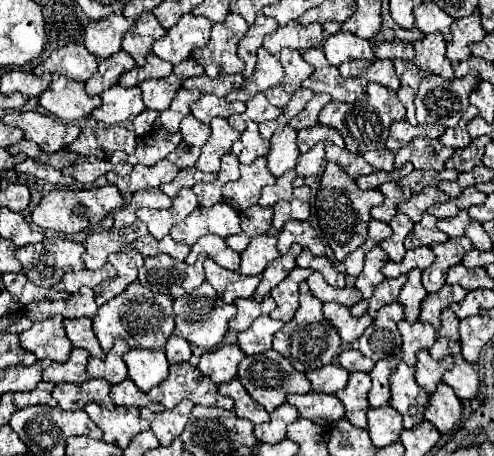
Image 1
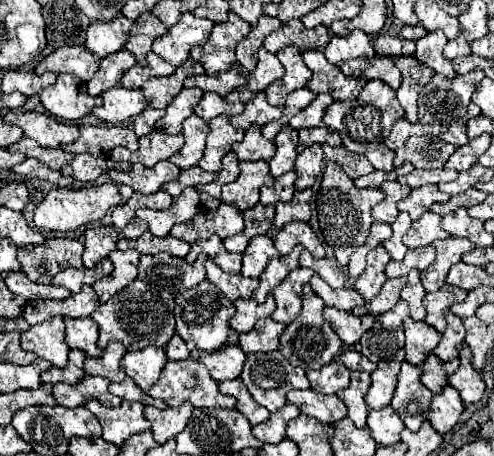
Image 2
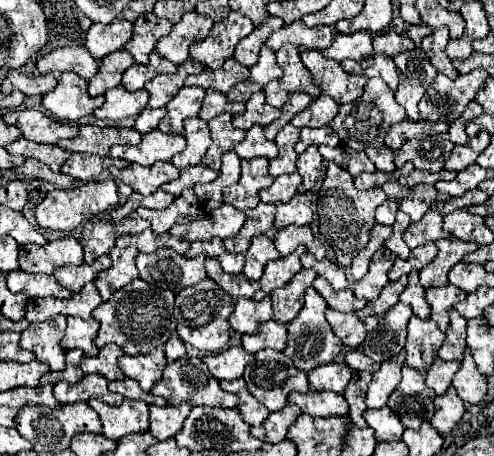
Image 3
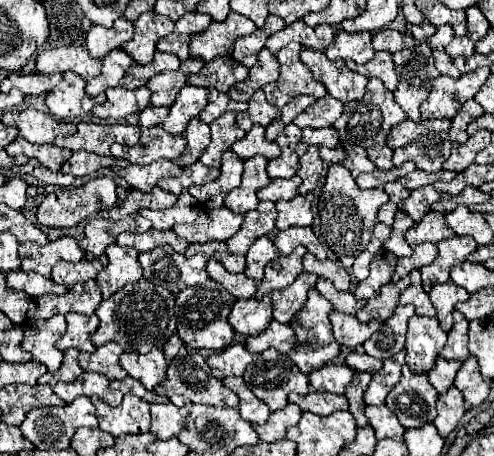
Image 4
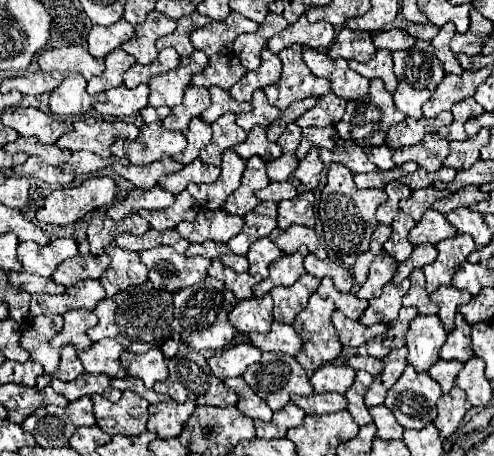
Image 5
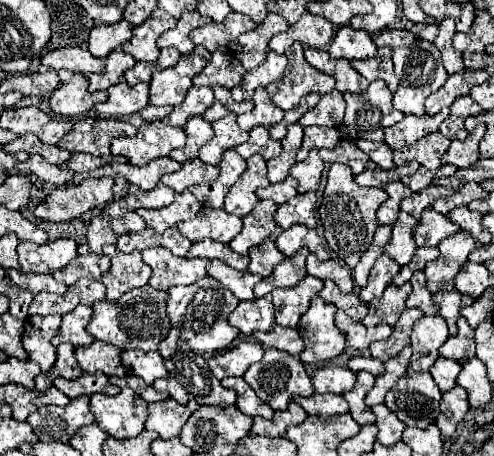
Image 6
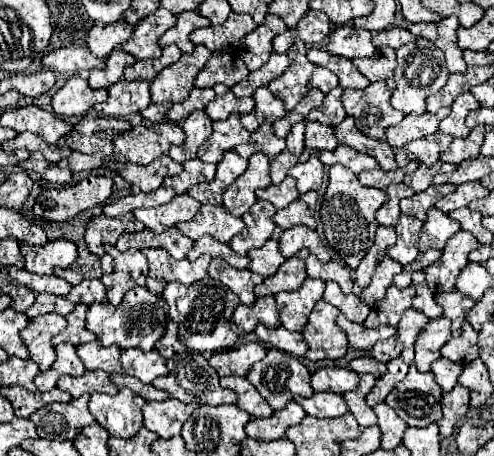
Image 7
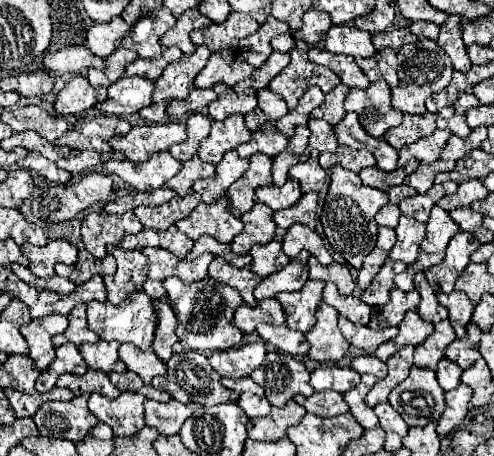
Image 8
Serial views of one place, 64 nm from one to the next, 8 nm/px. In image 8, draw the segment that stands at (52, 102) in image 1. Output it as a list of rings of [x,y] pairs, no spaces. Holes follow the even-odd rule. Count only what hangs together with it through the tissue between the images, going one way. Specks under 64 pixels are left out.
[[[74,76],[56,96],[54,110],[62,116],[68,114],[80,114],[88,108],[92,108],[98,102],[106,100],[106,88],[94,88],[88,78]]]

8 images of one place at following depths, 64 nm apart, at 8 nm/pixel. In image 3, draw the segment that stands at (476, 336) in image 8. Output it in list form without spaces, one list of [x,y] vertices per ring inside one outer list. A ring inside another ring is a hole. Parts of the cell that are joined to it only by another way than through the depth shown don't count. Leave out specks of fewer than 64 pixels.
[[[454,308],[450,310],[450,328],[446,332],[446,340],[438,352],[442,360],[462,360],[466,350],[466,318],[462,318]]]

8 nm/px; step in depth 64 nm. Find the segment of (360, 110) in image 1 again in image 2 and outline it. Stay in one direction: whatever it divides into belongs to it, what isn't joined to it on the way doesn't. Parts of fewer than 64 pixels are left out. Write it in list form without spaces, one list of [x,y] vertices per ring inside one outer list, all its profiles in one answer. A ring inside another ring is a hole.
[[[368,80],[364,86],[364,92],[352,102],[334,102],[328,112],[324,114],[322,124],[328,128],[338,130],[342,144],[356,154],[364,154],[368,148],[380,148],[392,130],[394,122],[404,118],[404,108],[400,108],[396,94],[392,88],[388,88],[380,80]]]

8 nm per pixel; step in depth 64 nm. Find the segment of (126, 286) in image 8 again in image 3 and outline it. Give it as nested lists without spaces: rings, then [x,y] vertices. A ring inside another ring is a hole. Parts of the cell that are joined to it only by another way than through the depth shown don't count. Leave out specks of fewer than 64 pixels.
[[[128,246],[128,248],[112,248],[108,252],[108,256],[112,258],[112,266],[104,272],[100,272],[100,276],[94,280],[102,300],[106,302],[116,290],[120,290],[122,286],[130,284],[132,280],[138,278],[138,268],[134,264],[138,250]]]

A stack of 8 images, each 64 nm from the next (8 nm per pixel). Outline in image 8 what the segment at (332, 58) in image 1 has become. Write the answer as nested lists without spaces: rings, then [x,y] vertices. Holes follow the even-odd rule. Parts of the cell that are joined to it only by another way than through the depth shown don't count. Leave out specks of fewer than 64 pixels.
[[[352,24],[332,26],[326,32],[324,44],[326,44],[326,50],[332,54],[350,54],[350,56],[362,56],[362,58],[370,58],[376,54],[370,34],[364,30],[358,30]]]

